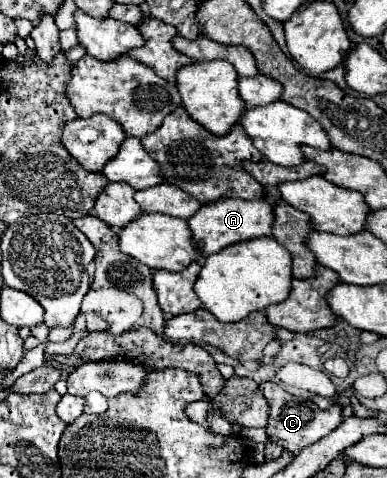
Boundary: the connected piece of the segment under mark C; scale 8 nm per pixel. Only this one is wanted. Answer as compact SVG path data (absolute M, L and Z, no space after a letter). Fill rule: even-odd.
M264 382L262 384L262 394L266 396L268 406L270 406L270 422L266 426L266 434L268 434L270 442L282 446L292 456L298 456L300 450L304 450L306 446L312 446L320 438L324 438L328 432L338 428L338 424L344 420L342 418L342 408L338 404L334 404L330 410L320 410L314 402L298 400L296 396L288 394L286 390L282 390L274 382Z

